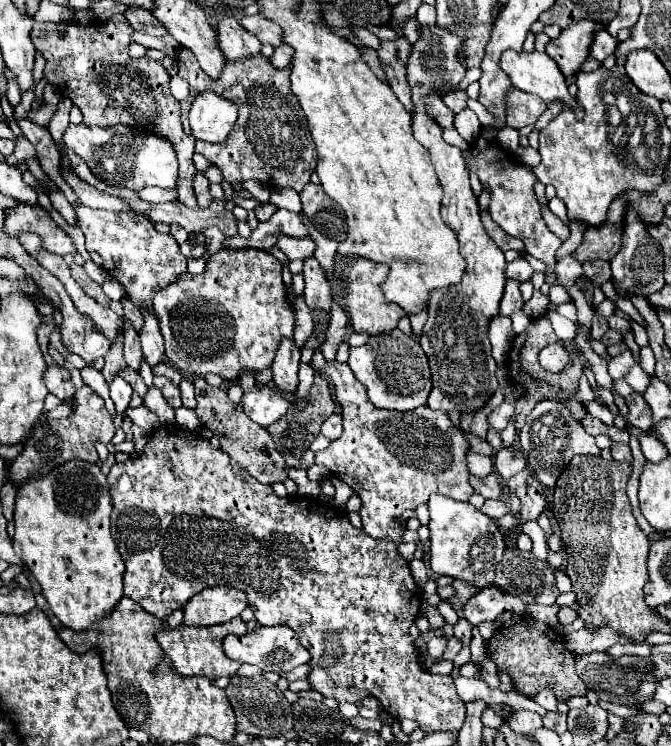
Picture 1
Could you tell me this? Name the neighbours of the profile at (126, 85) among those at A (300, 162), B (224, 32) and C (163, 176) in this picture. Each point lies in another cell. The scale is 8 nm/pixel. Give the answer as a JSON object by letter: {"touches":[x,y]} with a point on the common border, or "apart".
{"A":{"touches":[181,122]},"B":"apart","C":{"touches":[144,133]}}

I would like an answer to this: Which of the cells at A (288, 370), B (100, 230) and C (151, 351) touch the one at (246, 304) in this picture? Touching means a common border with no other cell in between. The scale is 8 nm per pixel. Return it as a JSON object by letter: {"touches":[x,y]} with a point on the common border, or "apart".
{"A":{"touches":[278,347]},"B":{"touches":[165,287]},"C":{"touches":[160,333]}}

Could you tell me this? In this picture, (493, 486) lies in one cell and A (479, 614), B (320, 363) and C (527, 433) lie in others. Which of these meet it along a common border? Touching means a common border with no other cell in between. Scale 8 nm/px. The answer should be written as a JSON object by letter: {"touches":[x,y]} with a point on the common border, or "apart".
{"A":"apart","B":{"touches":[470,484]},"C":"apart"}

